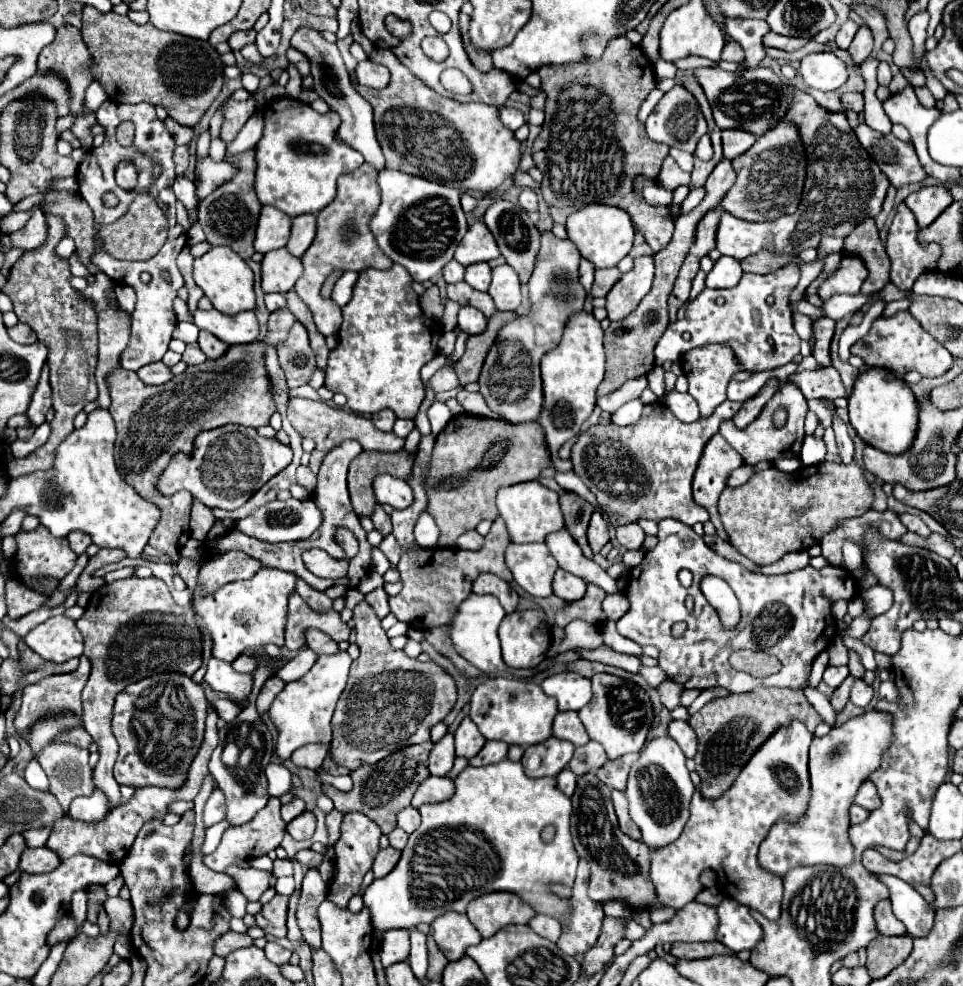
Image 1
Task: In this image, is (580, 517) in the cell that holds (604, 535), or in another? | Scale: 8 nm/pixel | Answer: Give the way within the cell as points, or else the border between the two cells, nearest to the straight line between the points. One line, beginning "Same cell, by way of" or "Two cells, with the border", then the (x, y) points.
Two cells, with the border (593, 555), (592, 548), (590, 547), (590, 544), (587, 540), (587, 530), (590, 524), (590, 519), (592, 518), (594, 511), (596, 510)

